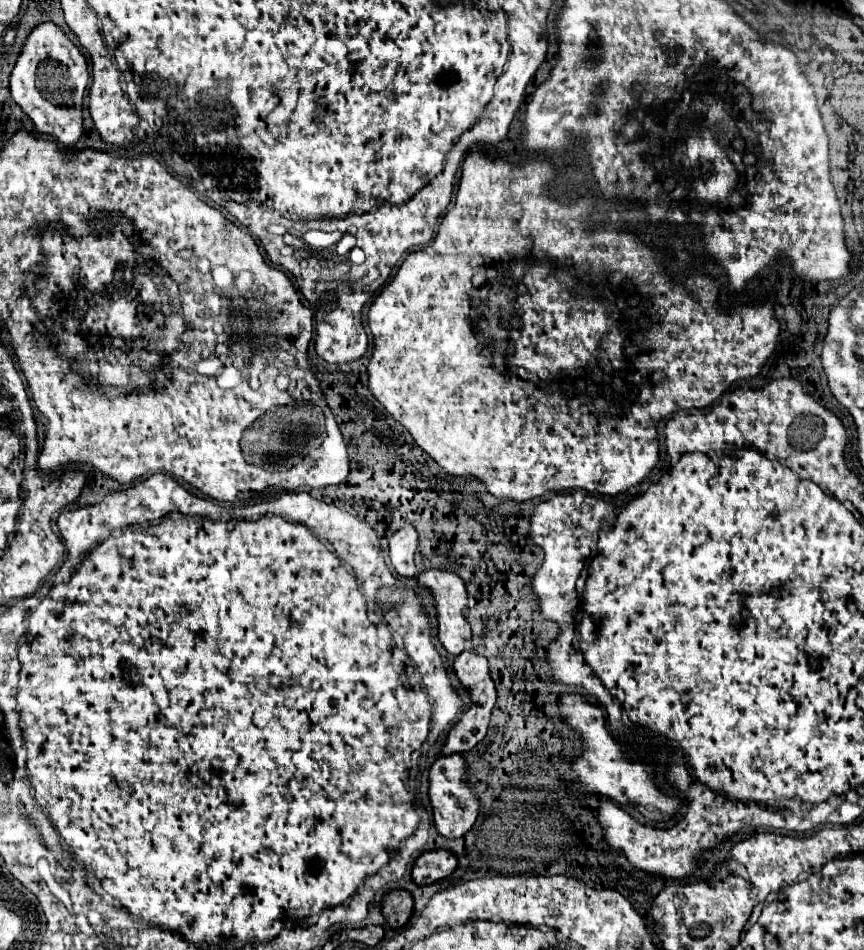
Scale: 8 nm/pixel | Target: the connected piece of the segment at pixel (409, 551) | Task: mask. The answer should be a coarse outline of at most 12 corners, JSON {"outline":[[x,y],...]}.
{"outline":[[405,524],[389,540],[391,566],[417,576],[417,532]]}

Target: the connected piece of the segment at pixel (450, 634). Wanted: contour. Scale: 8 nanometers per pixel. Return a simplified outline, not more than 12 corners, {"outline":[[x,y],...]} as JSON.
{"outline":[[425,570],[417,584],[431,590],[437,638],[459,656],[471,650],[463,616],[467,590],[455,572]]}

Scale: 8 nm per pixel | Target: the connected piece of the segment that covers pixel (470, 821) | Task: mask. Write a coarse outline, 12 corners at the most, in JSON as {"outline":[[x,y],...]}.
{"outline":[[461,754],[429,770],[429,802],[441,836],[461,838],[479,800]]}

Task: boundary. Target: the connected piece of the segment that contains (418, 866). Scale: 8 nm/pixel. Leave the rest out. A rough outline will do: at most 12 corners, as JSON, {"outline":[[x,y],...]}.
{"outline":[[447,850],[421,854],[411,870],[417,886],[447,878],[457,858]]}

